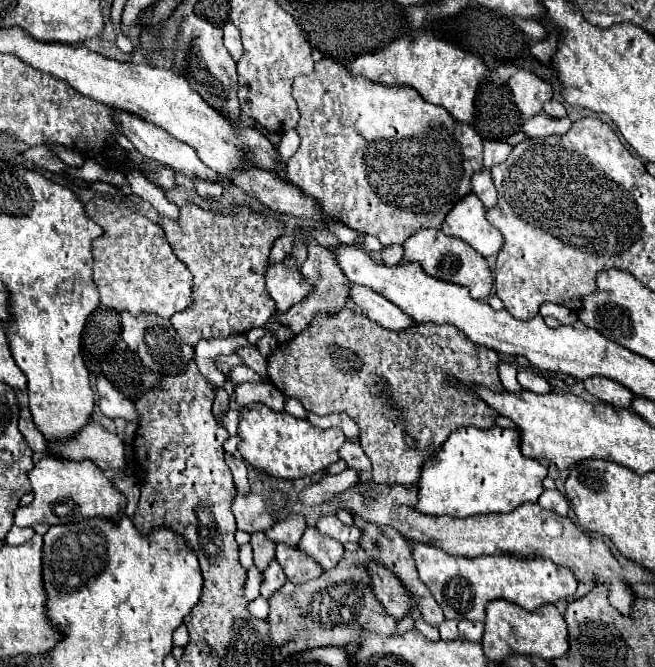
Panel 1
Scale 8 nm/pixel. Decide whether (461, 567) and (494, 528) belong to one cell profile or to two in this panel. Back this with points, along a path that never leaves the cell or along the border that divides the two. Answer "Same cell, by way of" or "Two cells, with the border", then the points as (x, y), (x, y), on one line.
Two cells, with the border (415, 543), (435, 546), (454, 556), (479, 558), (480, 556), (511, 554), (520, 558), (547, 558), (552, 560), (554, 564), (564, 567)

